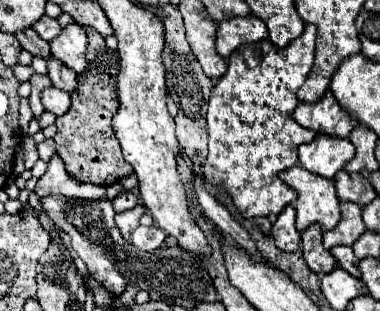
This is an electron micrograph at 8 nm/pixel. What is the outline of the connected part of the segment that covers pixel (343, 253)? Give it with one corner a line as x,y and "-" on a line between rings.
339,245
339,247
333,247
331,253
333,253
333,257
337,259
337,263
339,263
345,271
349,271
353,277
359,277
359,275
361,275
361,273
359,273
359,267
357,267
359,259
353,255
353,249
351,249
351,247

